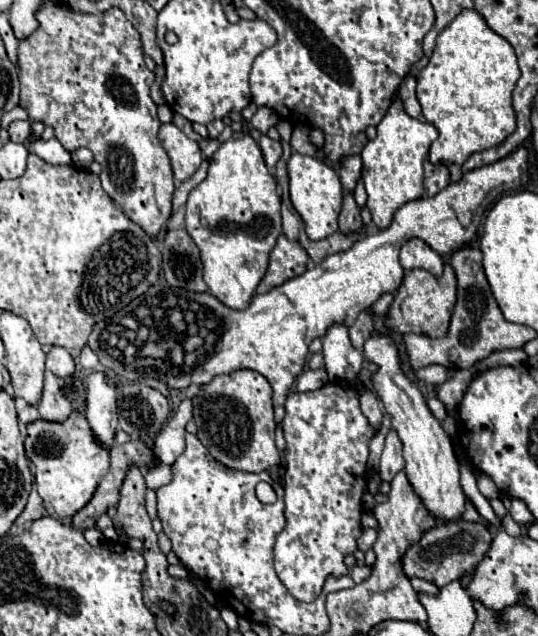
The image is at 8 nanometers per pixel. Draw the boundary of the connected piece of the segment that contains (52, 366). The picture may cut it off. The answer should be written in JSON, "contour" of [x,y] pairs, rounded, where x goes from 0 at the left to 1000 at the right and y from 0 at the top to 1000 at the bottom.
{"contour":[[[99,546],[87,555],[87,580],[102,590],[102,593],[132,593],[139,586],[139,568],[136,561],[125,555],[125,549],[113,546]]]}

